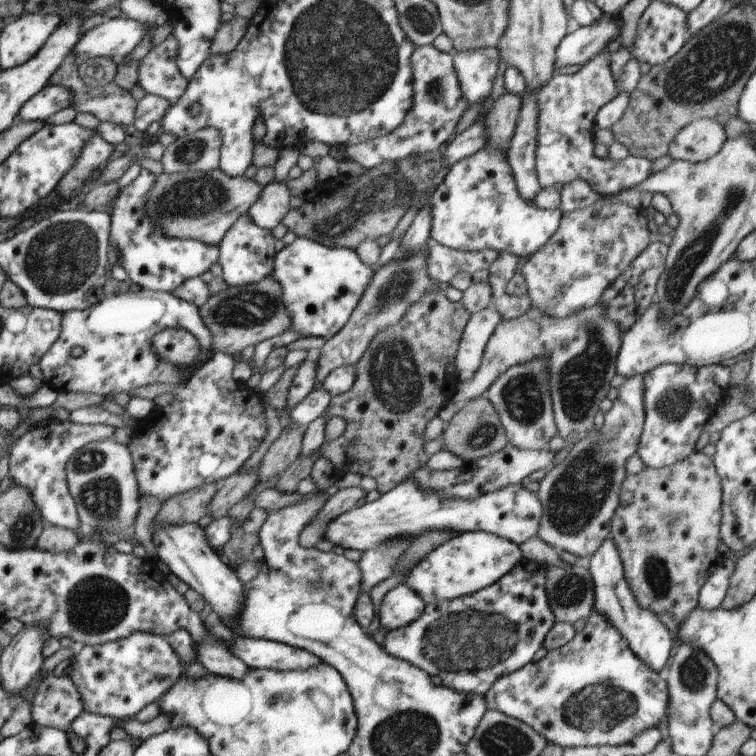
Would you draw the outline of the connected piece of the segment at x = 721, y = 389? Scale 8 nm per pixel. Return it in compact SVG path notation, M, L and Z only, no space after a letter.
M661 364L644 375L644 428L636 452L646 467L659 469L670 466L696 451L696 442L704 425L728 396L730 369L724 364L702 368L687 364Z

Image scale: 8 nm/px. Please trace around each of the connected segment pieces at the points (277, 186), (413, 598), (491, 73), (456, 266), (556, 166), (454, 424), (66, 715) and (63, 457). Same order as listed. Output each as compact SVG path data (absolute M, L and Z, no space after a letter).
M272 179L262 188L258 200L249 208L250 218L256 226L271 231L290 212L291 197L287 180L276 182Z
M405 582L397 585L386 593L380 605L380 632L408 626L424 612L426 605Z
M496 46L453 52L453 61L460 82L462 96L468 106L484 102L498 74L500 52Z
M432 237L427 244L428 260L426 270L433 283L447 287L458 272L474 274L478 270L489 270L492 262L498 258L498 251L490 248L480 252L468 252L448 248Z
M602 51L594 58L590 59L576 73L571 75L553 73L552 80L544 84L536 92L538 100L538 136L536 136L536 172L541 188L554 186L556 183L562 185L574 182L574 180L586 180L600 196L616 195L627 188L635 189L638 184L642 184L652 174L652 161L644 157L632 156L629 154L620 160L601 159L594 154L596 114L600 108L607 104L619 94L614 82L614 76L610 71L610 51Z
M485 395L472 398L465 403L452 417L448 428L441 435L444 442L443 448L464 458L465 462L474 462L500 452L509 443L499 414Z
M46 675L37 688L31 708L34 724L68 732L72 750L83 753L85 742L70 730L70 724L83 711L82 701L68 675Z
M52 416L29 428L14 442L9 452L9 476L12 484L28 488L32 492L40 516L49 526L60 526L76 531L80 528L80 518L74 499L67 487L66 465L76 450L90 442L100 442L114 438L115 428L107 424L76 424L76 422L59 422Z

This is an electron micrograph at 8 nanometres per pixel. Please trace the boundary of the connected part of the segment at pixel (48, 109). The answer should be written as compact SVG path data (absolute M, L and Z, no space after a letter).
M49 82L20 109L18 121L45 121L59 110L72 107L72 100L74 100L74 96L68 88Z

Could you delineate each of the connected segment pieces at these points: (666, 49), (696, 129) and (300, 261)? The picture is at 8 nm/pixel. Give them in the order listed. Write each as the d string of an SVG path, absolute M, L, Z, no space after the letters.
M650 1L648 7L644 10L638 28L636 28L636 38L632 44L632 56L638 62L646 62L652 66L664 64L670 60L686 42L688 34L688 14L680 10L678 6L668 4L665 1Z
M699 119L686 128L669 144L668 156L675 160L704 162L712 158L726 142L725 125L716 119Z
M296 237L294 242L282 248L275 256L274 270L271 274L278 284L282 284L282 292L284 292L282 302L292 320L290 330L298 332L304 337L318 336L318 338L330 339L332 336L336 336L350 320L354 308L358 306L358 302L374 274L373 268L366 266L355 250L323 245L306 237Z

